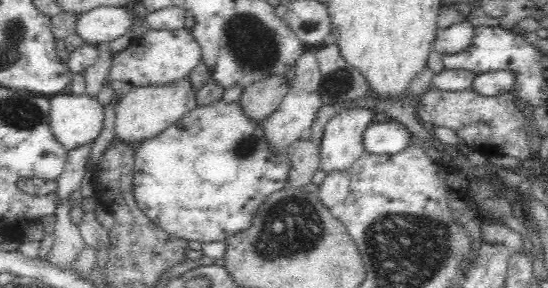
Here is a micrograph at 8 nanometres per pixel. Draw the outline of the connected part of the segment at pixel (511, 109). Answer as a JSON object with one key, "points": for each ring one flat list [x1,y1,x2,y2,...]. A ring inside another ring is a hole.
{"points":[[434,87,419,101,418,120,428,128,447,127,456,131,456,135,470,150,486,156,504,154,527,162,531,151,528,150,526,119,521,113,519,103,513,91,495,96,482,96,472,89,464,91,442,91]]}

